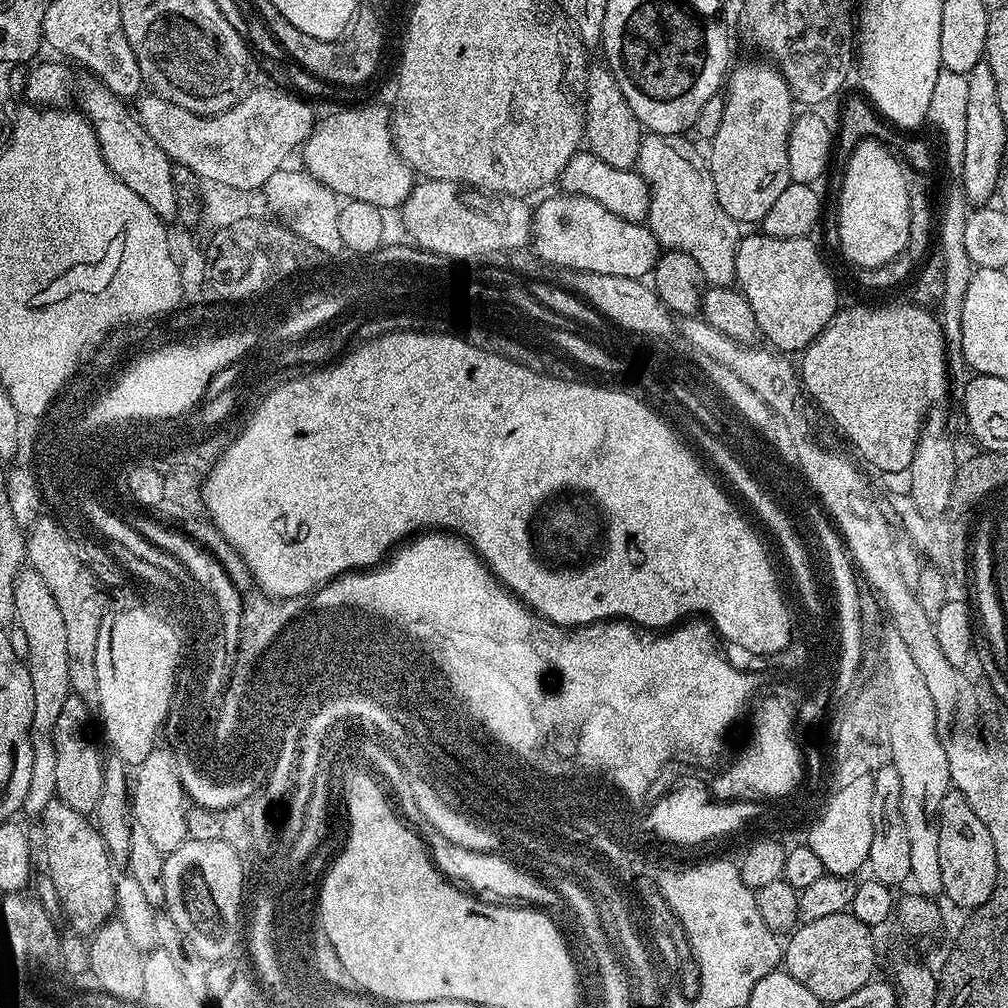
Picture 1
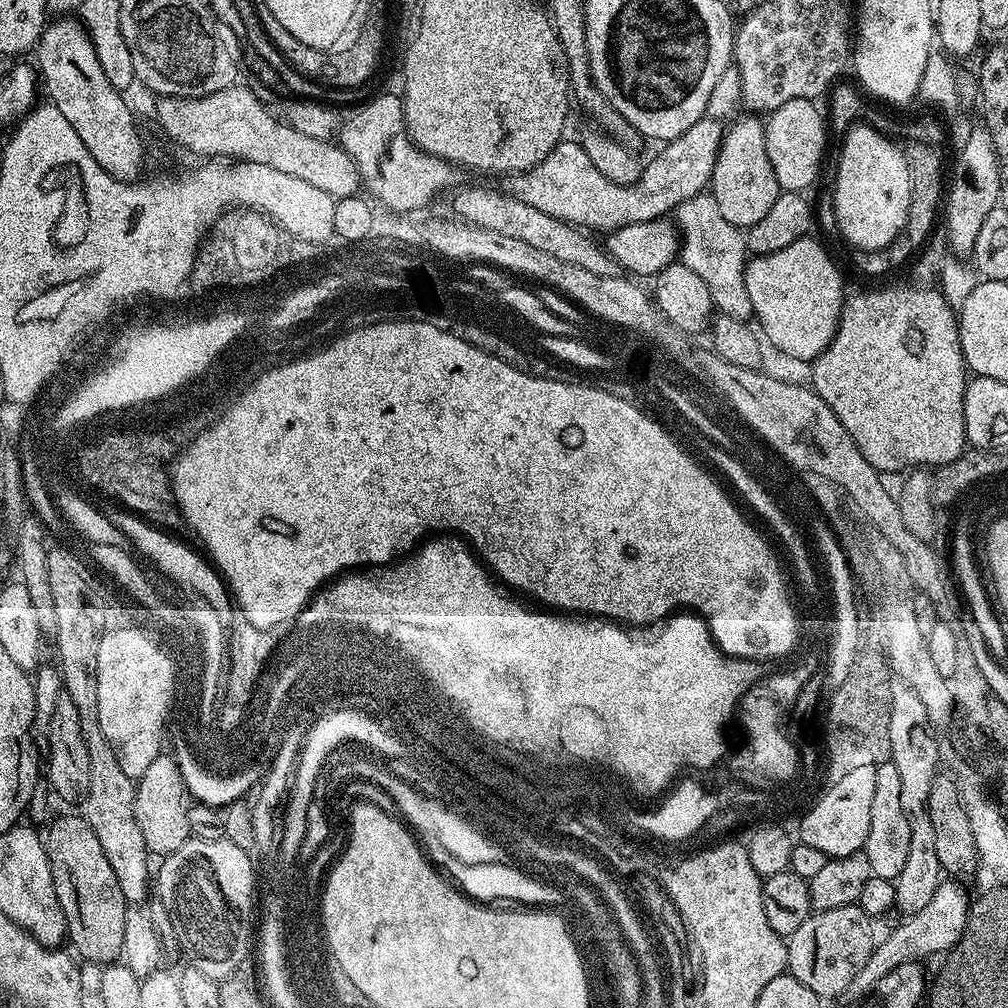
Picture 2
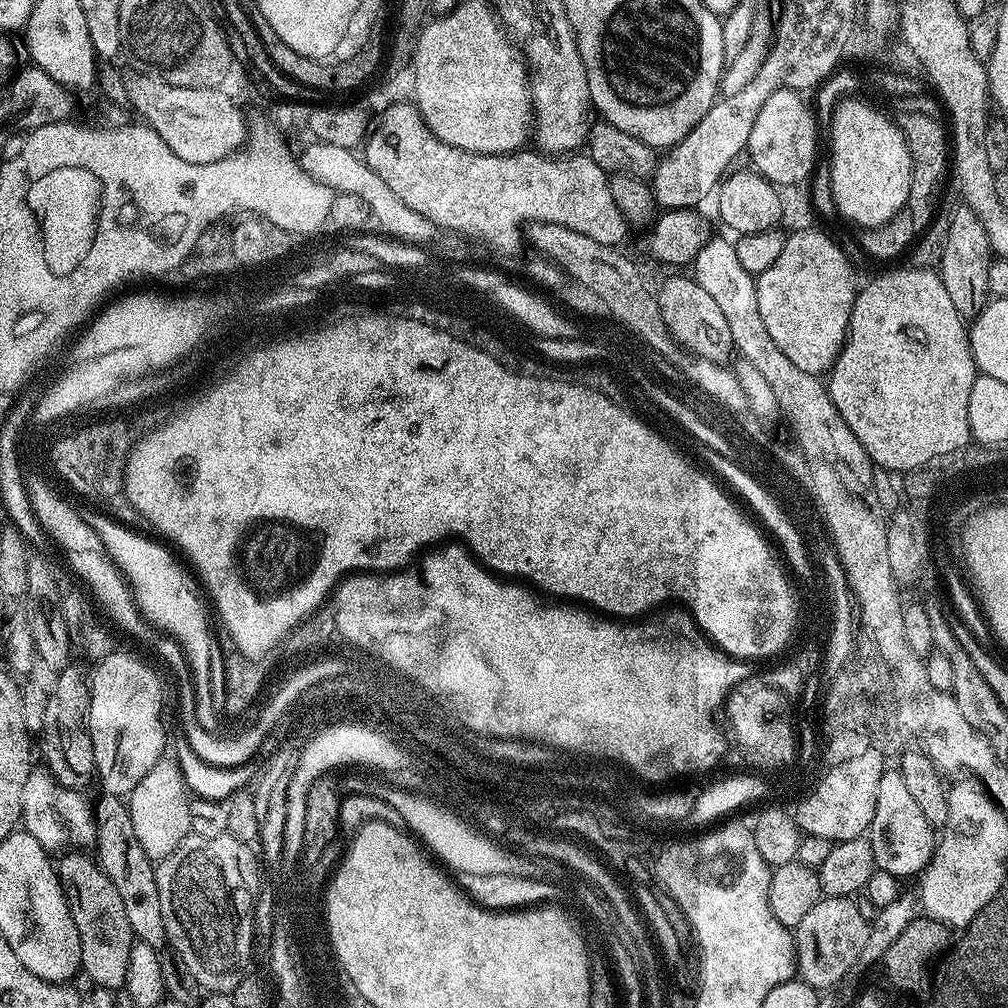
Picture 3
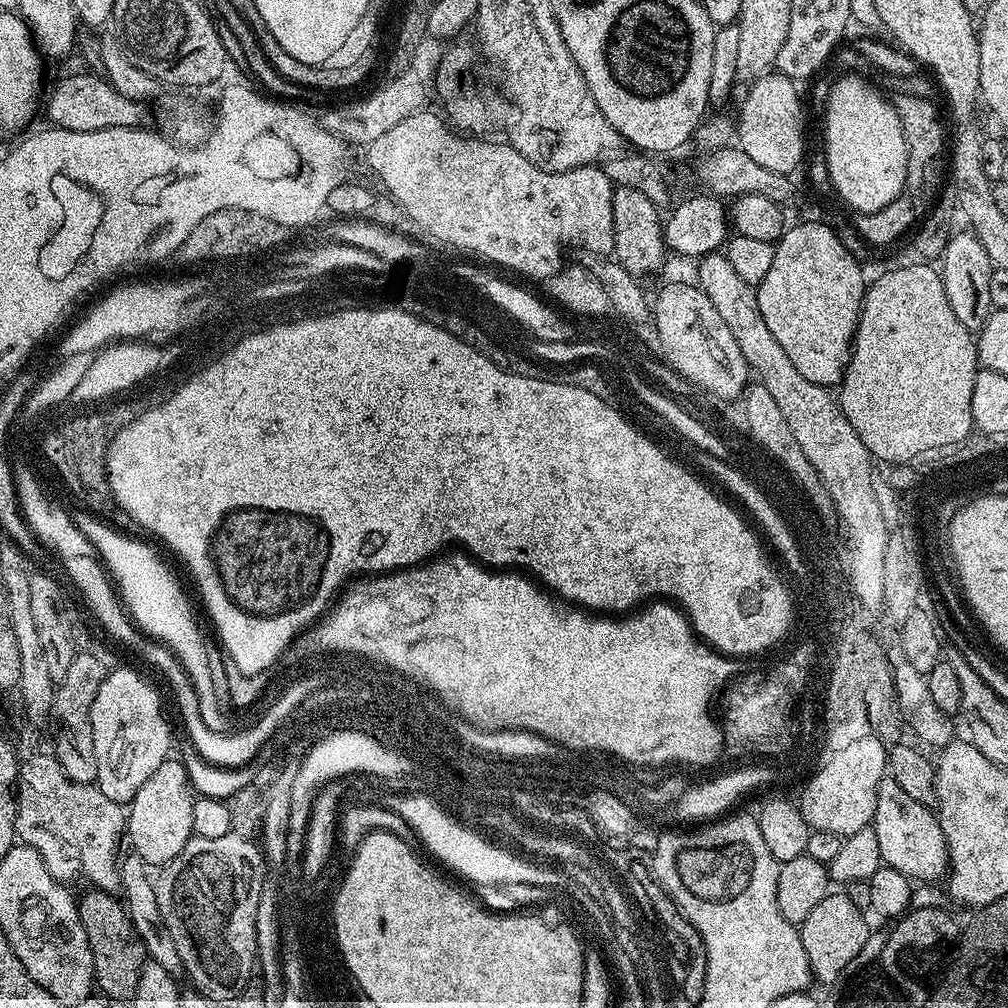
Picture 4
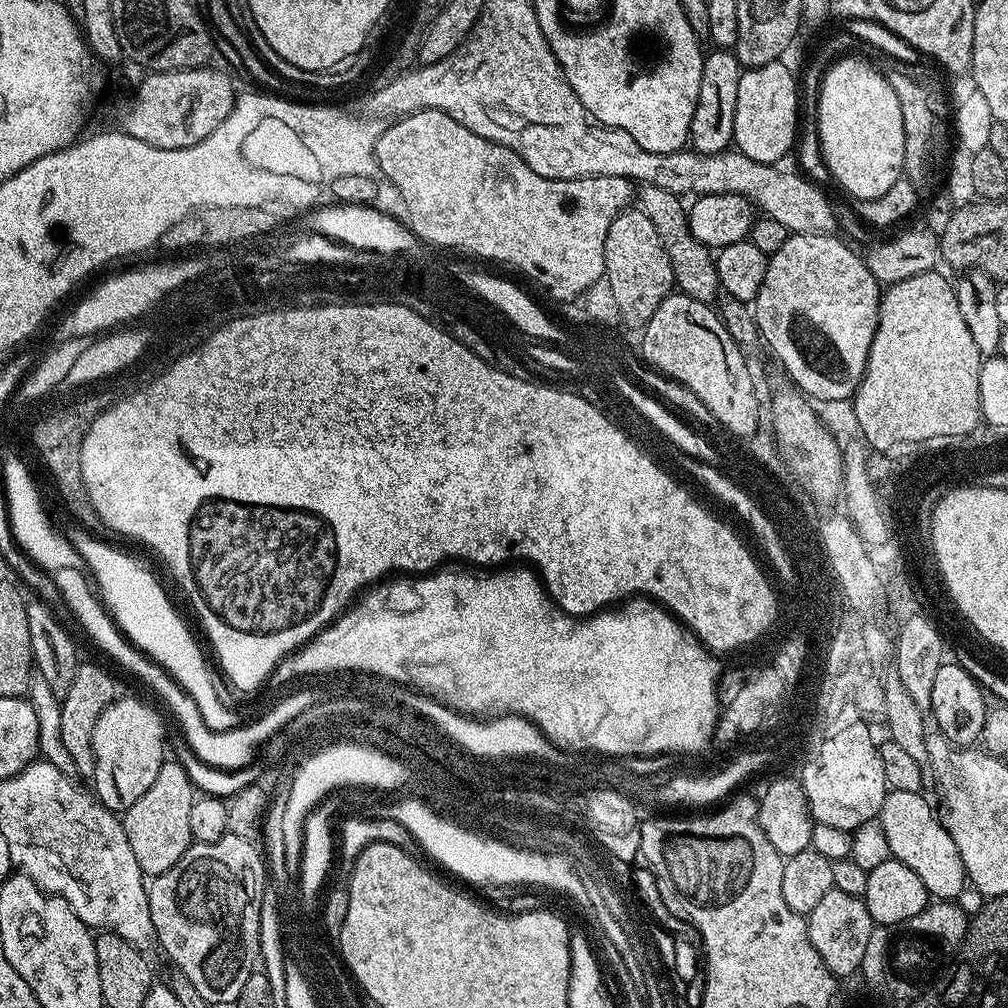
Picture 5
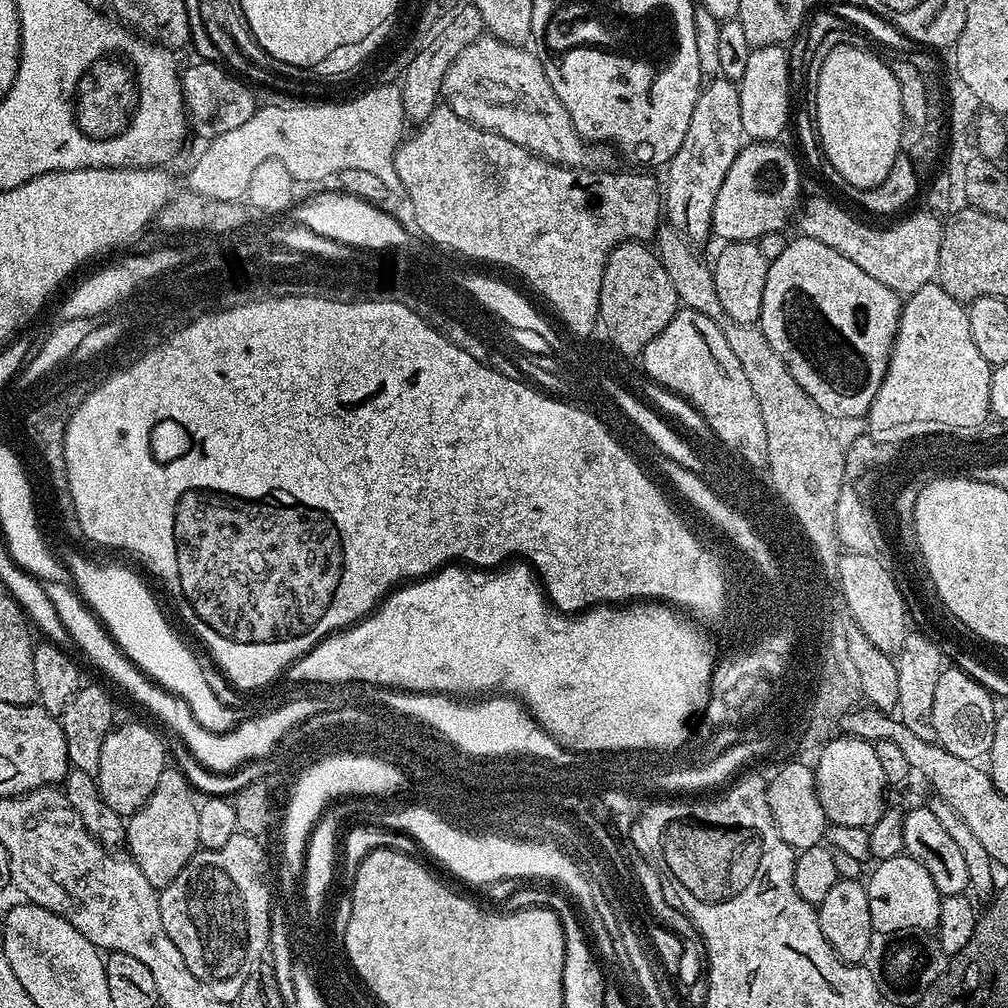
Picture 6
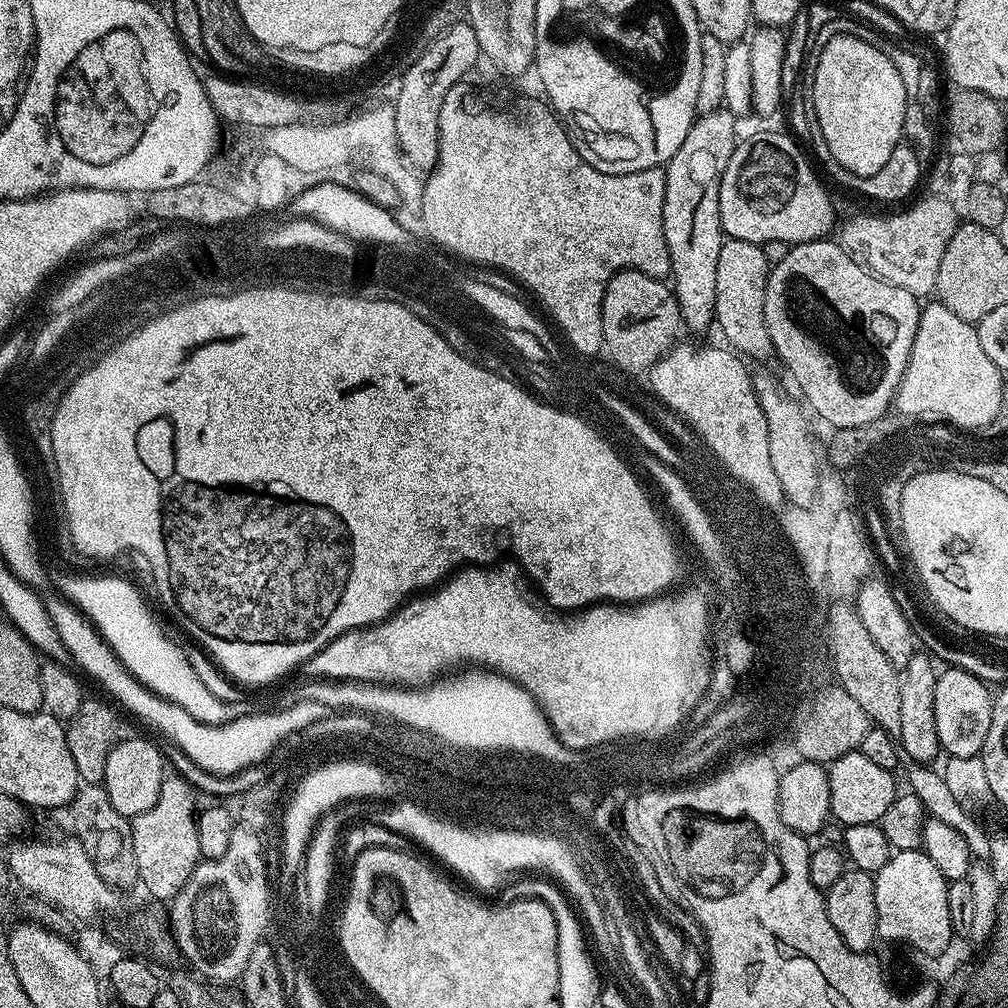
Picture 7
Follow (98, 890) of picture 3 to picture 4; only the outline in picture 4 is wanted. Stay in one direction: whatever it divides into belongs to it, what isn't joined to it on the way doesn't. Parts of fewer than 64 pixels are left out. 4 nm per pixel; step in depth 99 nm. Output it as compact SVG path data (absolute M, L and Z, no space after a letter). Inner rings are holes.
M89 890L79 897L80 921L86 930L86 942L90 946L95 987L100 988L112 1000L131 1001L134 990L138 988L138 974L146 963L144 943L138 930L128 917L128 910L113 893Z

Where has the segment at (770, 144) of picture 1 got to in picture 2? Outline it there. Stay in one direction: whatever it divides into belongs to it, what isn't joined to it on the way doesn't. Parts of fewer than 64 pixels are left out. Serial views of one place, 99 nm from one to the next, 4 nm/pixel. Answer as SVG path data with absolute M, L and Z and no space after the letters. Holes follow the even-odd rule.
M756 114L744 115L727 125L710 185L710 195L714 202L718 202L718 210L722 210L726 222L741 230L752 228L754 222L763 218L782 191L778 178L774 178L774 166L770 166L766 154L765 121Z

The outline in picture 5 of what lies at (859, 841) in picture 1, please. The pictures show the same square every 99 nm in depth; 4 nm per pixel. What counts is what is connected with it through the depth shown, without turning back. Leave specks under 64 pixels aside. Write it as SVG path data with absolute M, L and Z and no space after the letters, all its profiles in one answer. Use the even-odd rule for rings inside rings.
M867 723L849 726L836 740L824 744L820 756L808 764L808 773L800 777L812 819L822 826L838 826L838 830L851 832L862 822L879 817L880 808L890 789L882 770L882 758L877 741L872 741L871 727Z

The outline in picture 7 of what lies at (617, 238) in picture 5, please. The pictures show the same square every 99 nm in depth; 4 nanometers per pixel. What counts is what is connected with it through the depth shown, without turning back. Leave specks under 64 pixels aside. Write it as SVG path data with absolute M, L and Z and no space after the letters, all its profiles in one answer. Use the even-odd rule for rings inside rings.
M625 268L610 278L602 298L602 308L606 310L604 329L612 354L624 368L654 366L654 362L662 359L668 349L677 343L679 336L676 335L682 332L676 293L663 279L647 276L634 268Z

